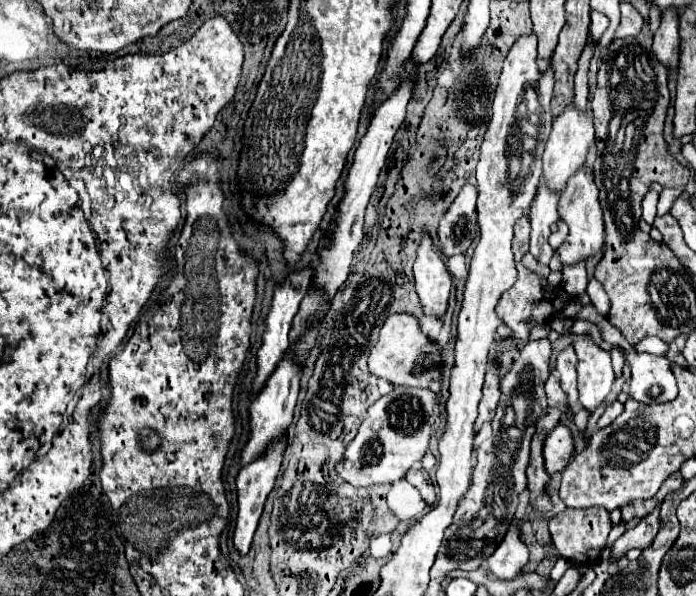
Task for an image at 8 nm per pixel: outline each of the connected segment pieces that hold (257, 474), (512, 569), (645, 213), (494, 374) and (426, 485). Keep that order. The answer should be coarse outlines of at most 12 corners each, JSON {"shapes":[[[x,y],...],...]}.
{"shapes":[[[286,441],[240,469],[234,547],[246,555]],[[514,525],[486,559],[498,579],[512,579],[528,563],[528,547]],[[648,191],[642,199],[642,219],[654,223],[656,191]],[[488,365],[474,433],[498,405],[498,365]],[[410,469],[406,481],[420,491],[426,505],[436,499],[434,483],[424,469]]]}

